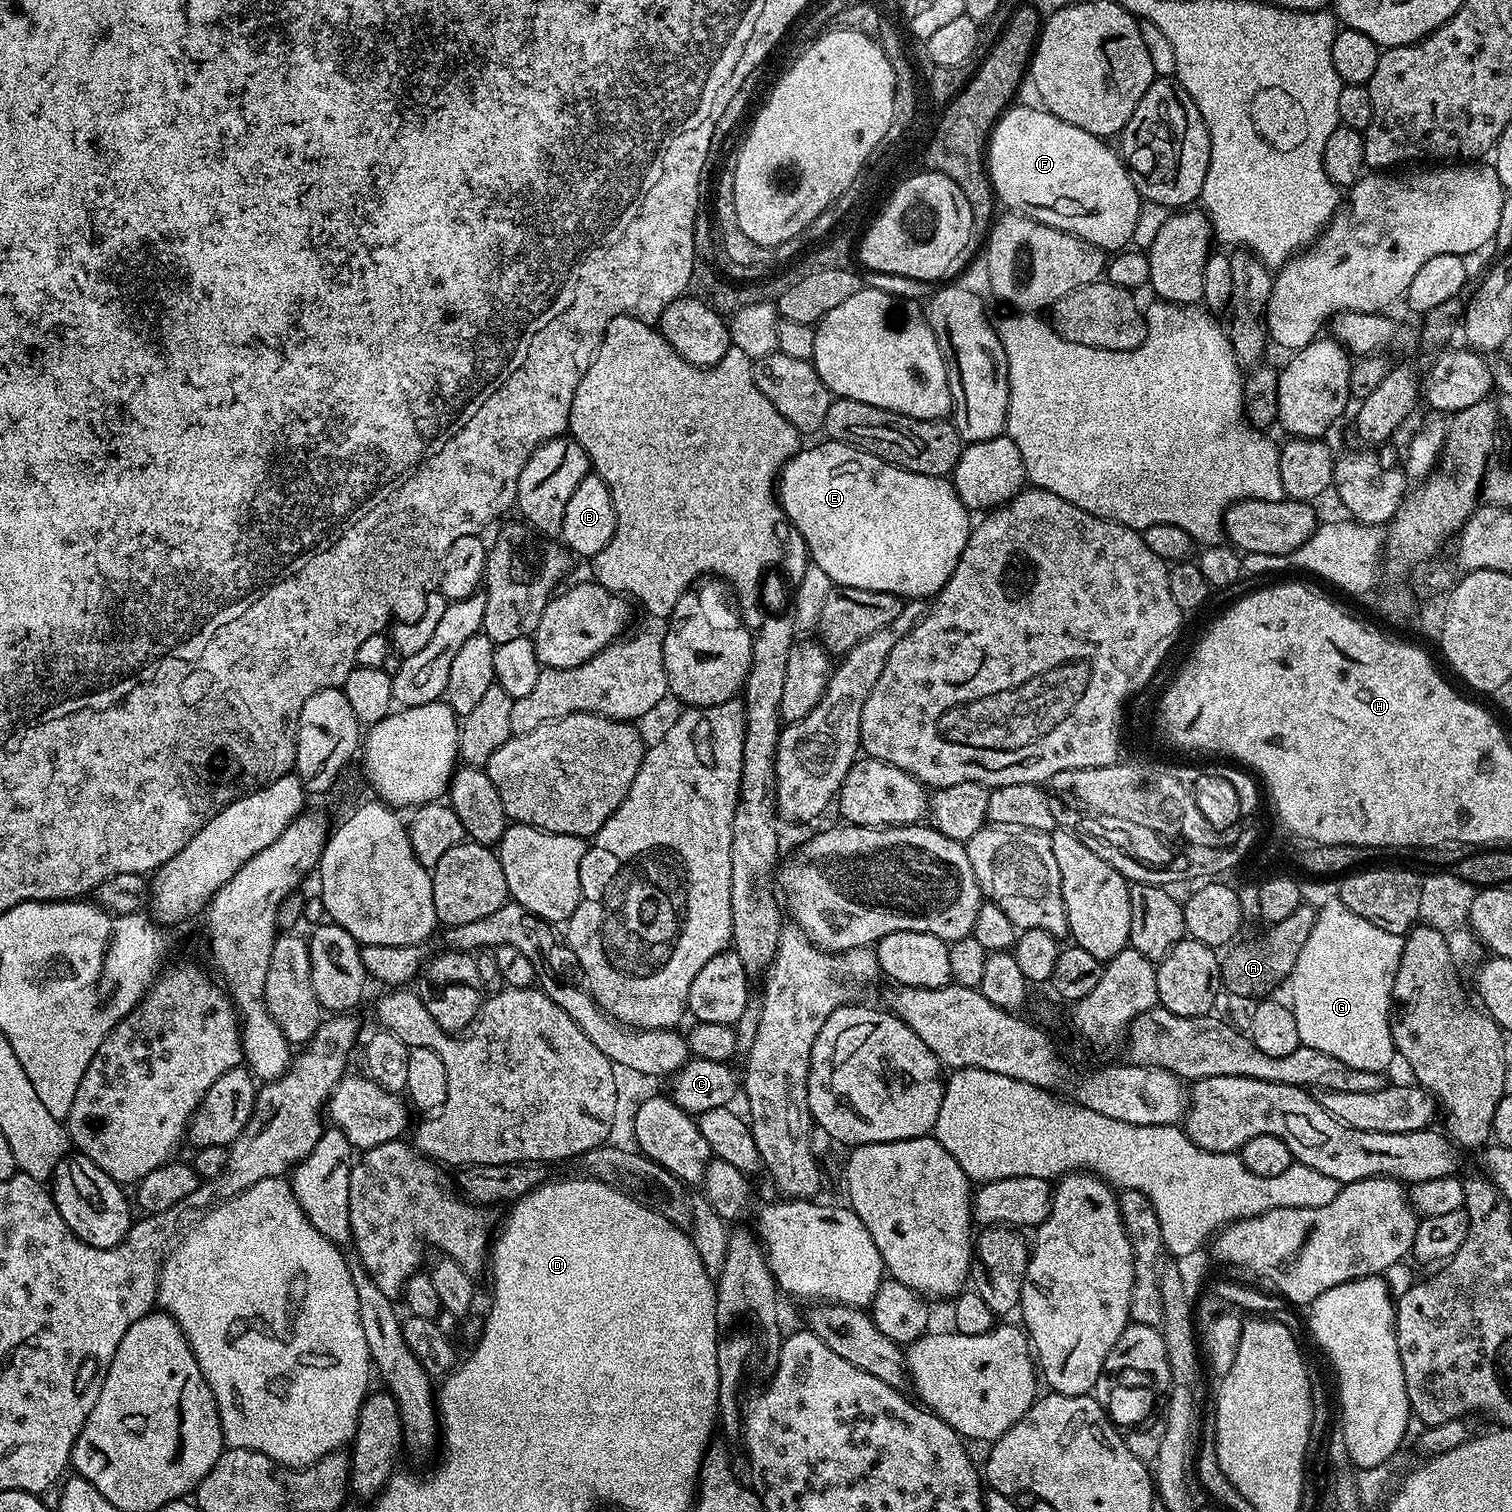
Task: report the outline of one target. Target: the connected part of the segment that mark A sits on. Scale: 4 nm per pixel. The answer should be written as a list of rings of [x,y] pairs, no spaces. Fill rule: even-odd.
[[[1302,902],[1290,918],[1275,921],[1274,926],[1261,940],[1253,944],[1240,944],[1227,949],[1220,966],[1220,979],[1223,987],[1228,988],[1236,996],[1256,996],[1264,998],[1279,980],[1287,981],[1291,977],[1294,966],[1298,962],[1298,954],[1302,954],[1302,946],[1306,946],[1306,938],[1310,938],[1310,930],[1314,930],[1317,909],[1311,908],[1308,902]]]

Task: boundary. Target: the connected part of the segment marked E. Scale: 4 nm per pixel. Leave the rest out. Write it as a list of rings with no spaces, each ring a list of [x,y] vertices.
[[[823,442],[816,448],[816,452],[797,451],[791,460],[784,463],[782,475],[778,480],[778,499],[787,523],[792,523],[800,531],[804,544],[808,547],[811,563],[817,564],[829,575],[833,585],[842,588],[865,588],[875,592],[894,594],[901,598],[932,598],[944,586],[945,580],[950,578],[952,566],[958,562],[960,549],[966,546],[970,531],[970,513],[963,507],[951,483],[942,476],[918,476],[907,472],[905,468],[889,466],[885,460],[877,460],[868,452],[861,452],[849,444]]]

